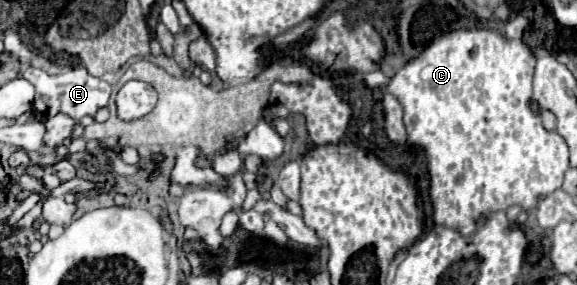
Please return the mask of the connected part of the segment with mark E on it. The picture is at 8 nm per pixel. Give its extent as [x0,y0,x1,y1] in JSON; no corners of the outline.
[22,66,112,120]

